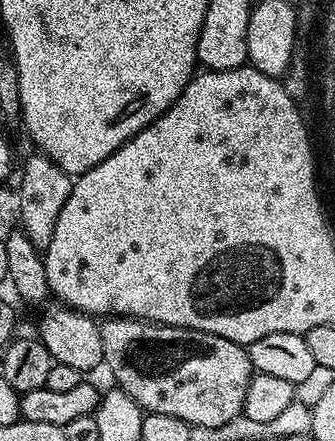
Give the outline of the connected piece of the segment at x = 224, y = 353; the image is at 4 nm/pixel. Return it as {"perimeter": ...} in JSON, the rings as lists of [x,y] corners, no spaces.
{"perimeter":[[[234,341],[221,345],[217,353],[197,357],[197,361],[181,365],[177,373],[165,378],[165,407],[235,407],[234,414],[235,411],[243,411],[247,387],[254,372],[246,346],[237,345]]]}

